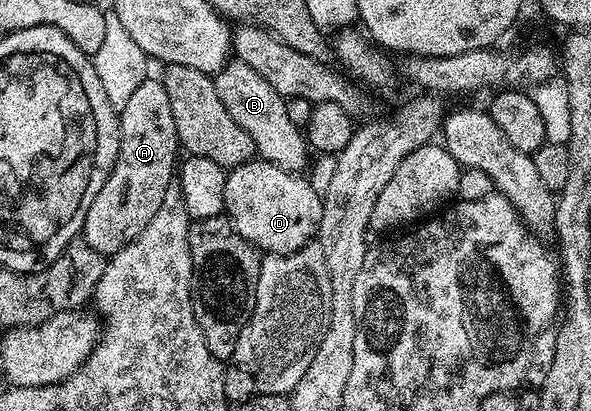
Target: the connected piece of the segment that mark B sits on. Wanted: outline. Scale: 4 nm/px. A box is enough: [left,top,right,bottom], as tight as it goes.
[213,62,308,172]

